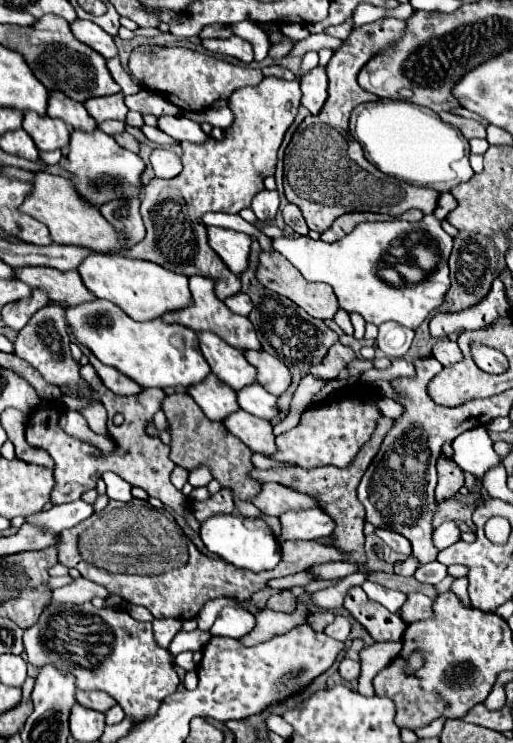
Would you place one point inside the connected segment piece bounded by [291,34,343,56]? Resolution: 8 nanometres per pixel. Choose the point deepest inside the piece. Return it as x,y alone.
316,41

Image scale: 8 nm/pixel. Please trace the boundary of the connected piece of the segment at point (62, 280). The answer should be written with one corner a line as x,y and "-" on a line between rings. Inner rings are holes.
25,266
25,268
13,268
13,274
29,288
47,290
49,298
55,302
65,302
69,306
75,306
95,298
81,282
77,270
61,272
47,266

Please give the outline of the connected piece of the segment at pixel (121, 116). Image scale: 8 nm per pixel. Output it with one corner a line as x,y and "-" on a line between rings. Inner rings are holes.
123,94
89,98
89,102
83,102
83,106
87,108
89,116
95,118
97,124
101,124
105,120
125,120
125,116
129,112
123,102

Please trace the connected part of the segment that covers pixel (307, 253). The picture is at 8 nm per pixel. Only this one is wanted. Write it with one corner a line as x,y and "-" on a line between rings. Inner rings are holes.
433,214
425,216
421,222
363,222
333,244
309,236
279,236
271,238
271,246
283,254
305,280
329,284
345,312
357,312
365,322
375,326
393,320
415,330
441,306
449,290
447,258
453,248
453,238
441,228
441,222
-
381,268
403,270
403,284
391,286
379,278
377,272

